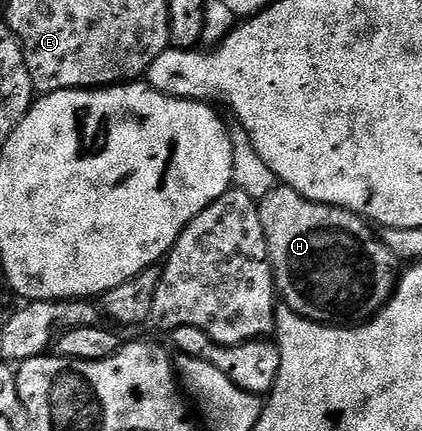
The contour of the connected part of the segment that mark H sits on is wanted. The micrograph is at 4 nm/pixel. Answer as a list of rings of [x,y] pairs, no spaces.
[[[284,185],[271,189],[271,193],[267,193],[267,197],[260,199],[259,210],[261,212],[263,233],[269,246],[269,260],[273,266],[273,281],[276,294],[302,319],[310,319],[313,323],[323,323],[326,325],[357,325],[366,317],[376,315],[385,306],[395,286],[395,271],[393,275],[395,260],[393,254],[386,249],[385,244],[375,234],[374,228],[362,216],[357,215],[353,211],[347,211],[343,207],[333,207],[329,203],[316,203],[310,199],[304,199],[295,189]]]

